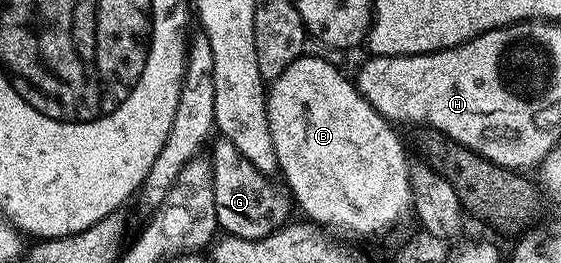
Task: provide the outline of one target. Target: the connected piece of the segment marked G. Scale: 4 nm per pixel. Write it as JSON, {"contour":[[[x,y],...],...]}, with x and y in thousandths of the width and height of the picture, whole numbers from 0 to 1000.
{"contour":[[[389,525],[380,548],[381,567],[371,578],[371,605],[378,631],[390,871],[414,897],[462,913],[512,848],[519,833],[517,791],[520,795],[512,734],[501,711],[496,719],[476,658],[442,616],[442,601],[435,601],[435,586],[428,586],[428,570],[421,570],[410,532]]]}

